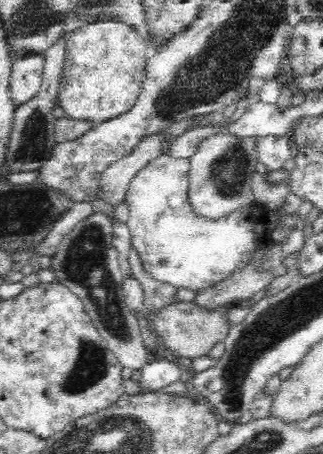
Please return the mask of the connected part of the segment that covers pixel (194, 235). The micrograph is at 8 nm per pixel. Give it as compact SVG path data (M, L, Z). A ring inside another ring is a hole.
M162 155L159 159L152 160L144 169L141 169L137 174L130 180L127 187L124 202L129 207L129 218L126 221L127 229L130 234L130 245L135 249L139 255L139 260L142 262L142 266L146 269L146 272L158 279L158 281L166 282L178 289L192 289L192 291L201 292L212 285L216 285L219 281L225 280L230 277L234 271L240 271L244 269L246 265L252 263L252 257L256 255L256 251L264 245L268 245L272 242L271 236L260 235L260 232L256 232L258 225L266 223L267 208L262 206L258 202L254 201L251 204L240 206L235 210L232 210L229 214L223 215L219 218L208 218L206 216L196 215L196 210L192 208L190 198L188 198L188 187L189 187L189 159L170 159L166 155Z

